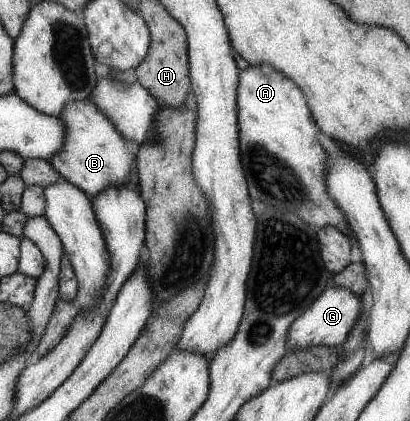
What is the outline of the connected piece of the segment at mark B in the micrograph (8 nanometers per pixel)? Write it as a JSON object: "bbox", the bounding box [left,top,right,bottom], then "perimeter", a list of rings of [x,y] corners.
{"bbox":[49,100,138,198],"perimeter":[[[92,100],[71,101],[58,117],[66,128],[66,142],[49,161],[67,182],[75,184],[91,198],[112,184],[128,180],[138,183],[138,173],[134,171],[135,157],[126,149],[126,143],[115,124]]]}

